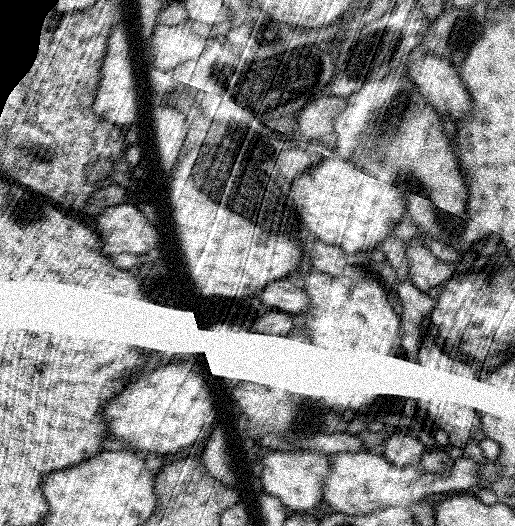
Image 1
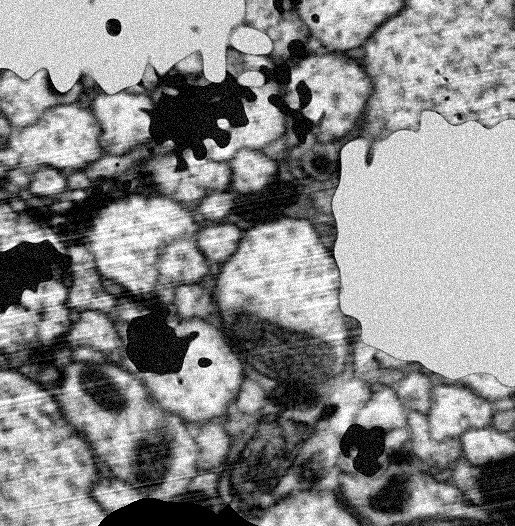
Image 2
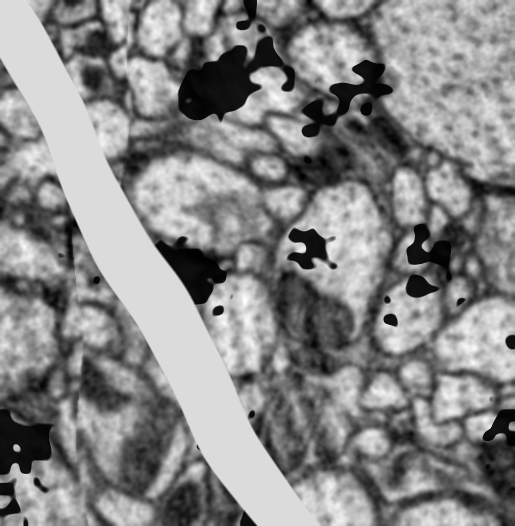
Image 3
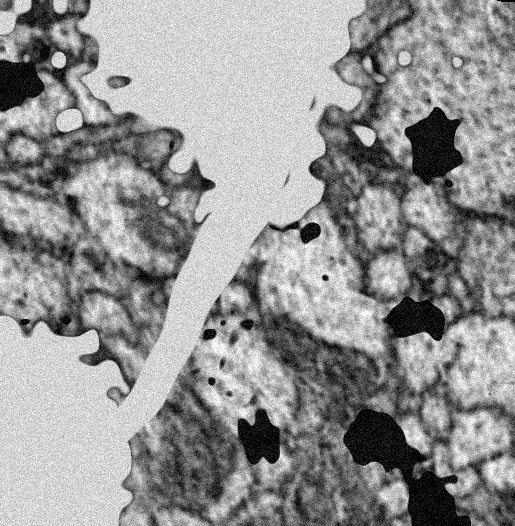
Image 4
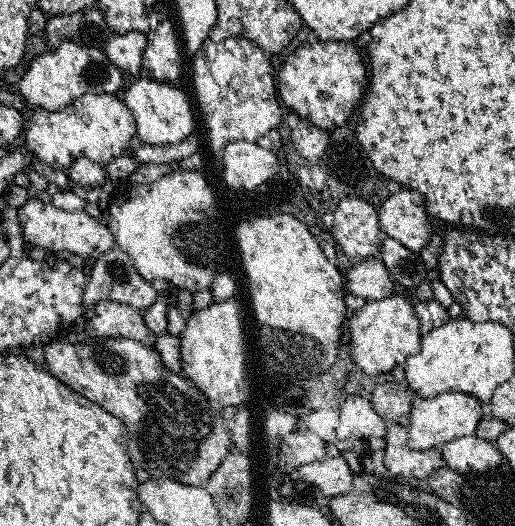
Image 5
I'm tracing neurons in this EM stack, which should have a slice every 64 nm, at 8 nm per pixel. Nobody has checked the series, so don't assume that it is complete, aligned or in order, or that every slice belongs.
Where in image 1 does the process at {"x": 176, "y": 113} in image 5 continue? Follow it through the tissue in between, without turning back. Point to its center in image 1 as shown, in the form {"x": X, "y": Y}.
{"x": 297, "y": 477}

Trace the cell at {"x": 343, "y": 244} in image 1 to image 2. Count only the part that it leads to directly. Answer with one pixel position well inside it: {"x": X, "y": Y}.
{"x": 189, "y": 369}

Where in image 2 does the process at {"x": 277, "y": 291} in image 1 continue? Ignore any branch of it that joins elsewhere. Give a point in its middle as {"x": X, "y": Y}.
{"x": 218, "y": 242}

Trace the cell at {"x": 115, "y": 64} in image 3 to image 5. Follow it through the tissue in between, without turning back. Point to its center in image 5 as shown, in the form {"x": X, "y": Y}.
{"x": 127, "y": 51}

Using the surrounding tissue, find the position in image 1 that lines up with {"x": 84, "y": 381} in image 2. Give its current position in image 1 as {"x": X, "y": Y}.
{"x": 460, "y": 231}

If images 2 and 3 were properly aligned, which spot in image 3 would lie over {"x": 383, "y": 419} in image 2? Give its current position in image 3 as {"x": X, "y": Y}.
{"x": 385, "y": 403}

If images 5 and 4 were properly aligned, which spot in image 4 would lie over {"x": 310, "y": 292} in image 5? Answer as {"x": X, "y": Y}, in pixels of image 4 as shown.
{"x": 356, "y": 301}

